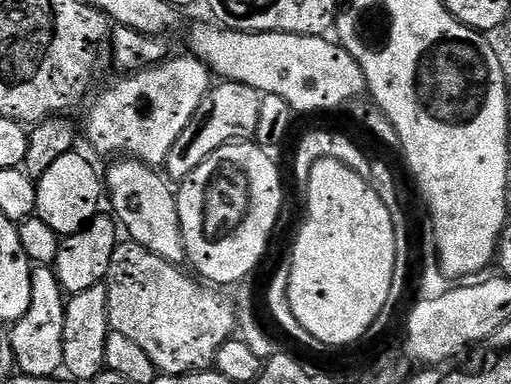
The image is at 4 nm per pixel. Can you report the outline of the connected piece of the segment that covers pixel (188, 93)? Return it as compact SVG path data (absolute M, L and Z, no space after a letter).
M194 55L186 56L172 56L157 65L128 72L115 89L105 90L87 113L88 143L99 153L126 155L152 167L162 166L169 147L177 143L177 135L185 131L193 111L201 107L201 99L213 87L213 74L206 63Z

